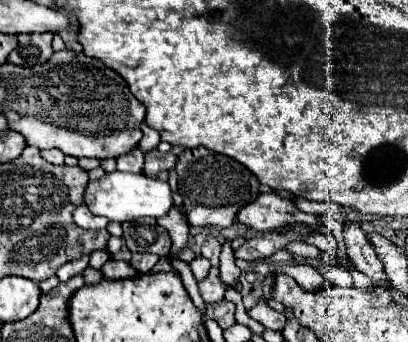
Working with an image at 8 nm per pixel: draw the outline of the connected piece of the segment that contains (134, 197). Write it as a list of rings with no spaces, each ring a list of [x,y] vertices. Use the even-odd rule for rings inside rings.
[[[112,171],[106,173],[100,181],[90,181],[84,193],[84,203],[90,207],[94,215],[102,215],[110,221],[118,223],[136,223],[142,217],[162,217],[166,215],[174,201],[172,201],[172,191],[166,181],[160,181],[156,177],[146,177],[146,175],[136,175],[136,173],[122,173],[122,171]]]

